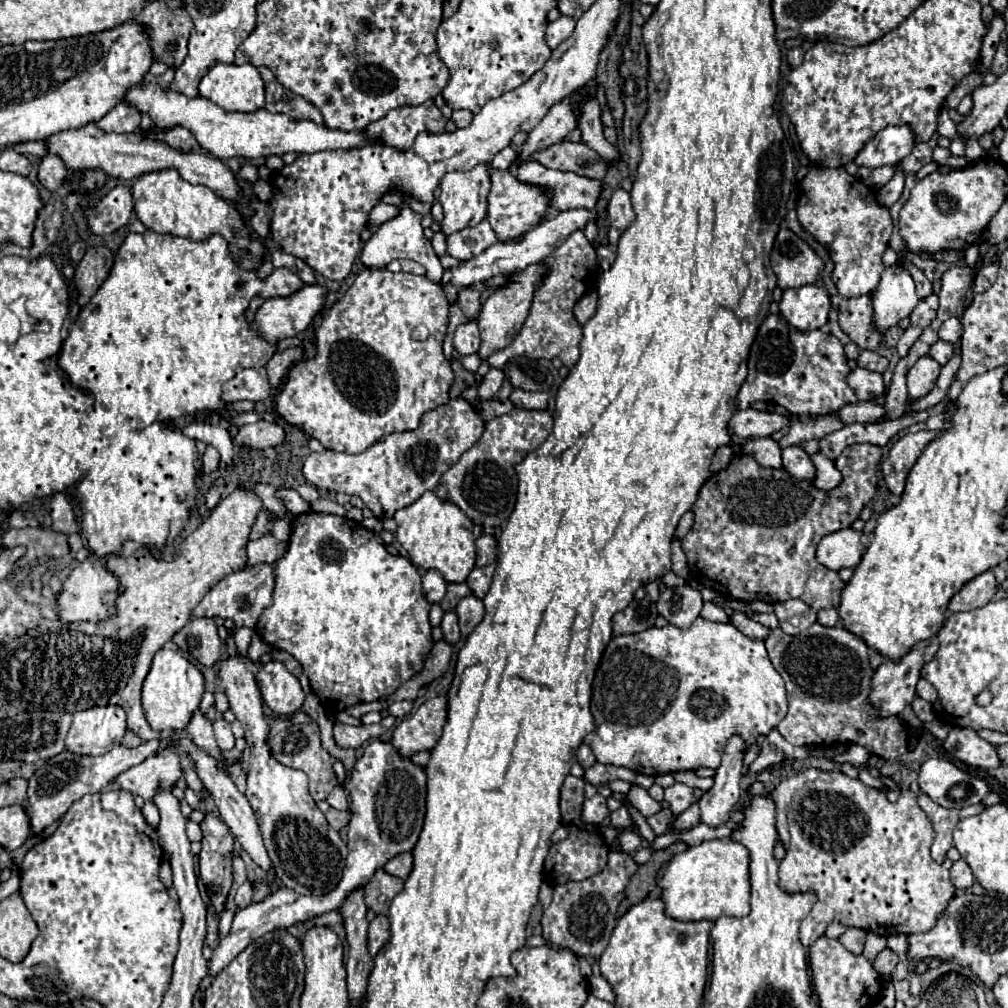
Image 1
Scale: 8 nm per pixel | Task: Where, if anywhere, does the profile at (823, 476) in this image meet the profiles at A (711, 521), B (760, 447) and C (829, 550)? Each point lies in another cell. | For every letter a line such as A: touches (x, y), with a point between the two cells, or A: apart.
A: touches (832, 488)
B: apart
C: apart

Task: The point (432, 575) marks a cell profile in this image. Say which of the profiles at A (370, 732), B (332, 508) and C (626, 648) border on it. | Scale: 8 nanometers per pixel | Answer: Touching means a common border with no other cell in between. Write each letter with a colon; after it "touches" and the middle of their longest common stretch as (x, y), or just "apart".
A: apart
B: apart
C: apart

